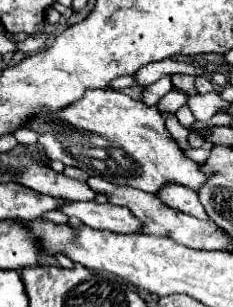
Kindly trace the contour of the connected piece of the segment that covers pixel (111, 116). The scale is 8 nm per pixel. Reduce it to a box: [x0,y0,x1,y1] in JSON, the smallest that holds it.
[28,90,208,194]

